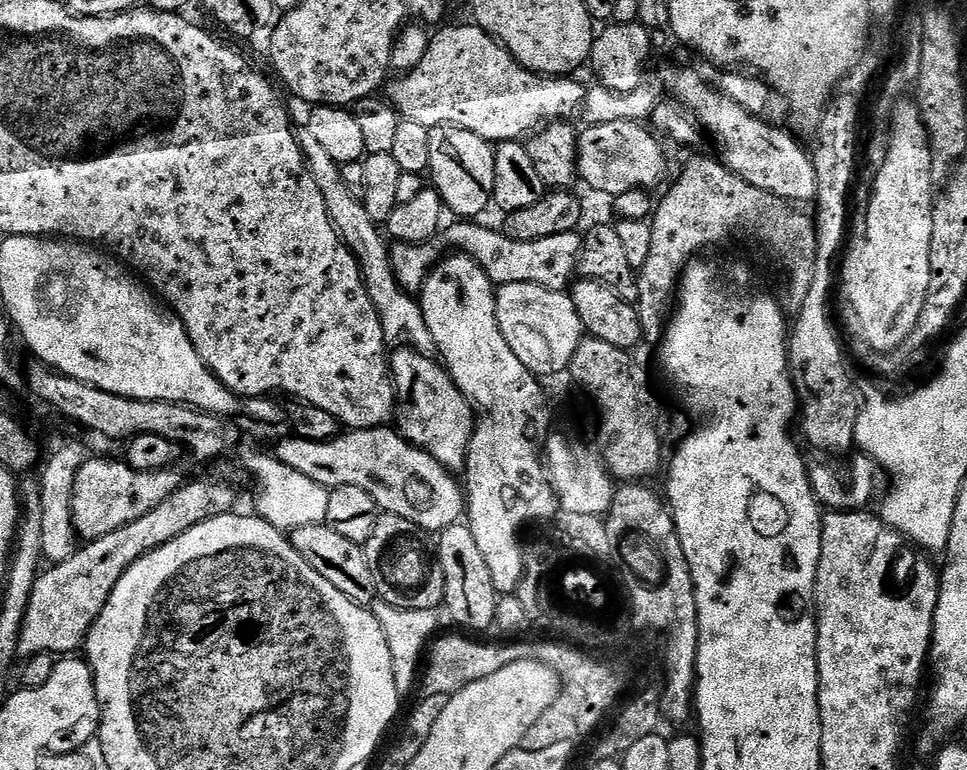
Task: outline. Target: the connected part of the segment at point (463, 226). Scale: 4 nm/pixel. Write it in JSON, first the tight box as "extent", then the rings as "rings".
{"extent":[448,222,582,292],"rings":[[[456,222],[448,232],[448,240],[456,247],[453,249],[477,260],[493,285],[526,282],[562,292],[577,275],[576,263],[580,257],[582,239],[579,231],[550,234],[550,238],[538,238],[534,242],[518,242],[503,230],[496,229],[495,232],[484,224],[476,223],[480,222]]]}

